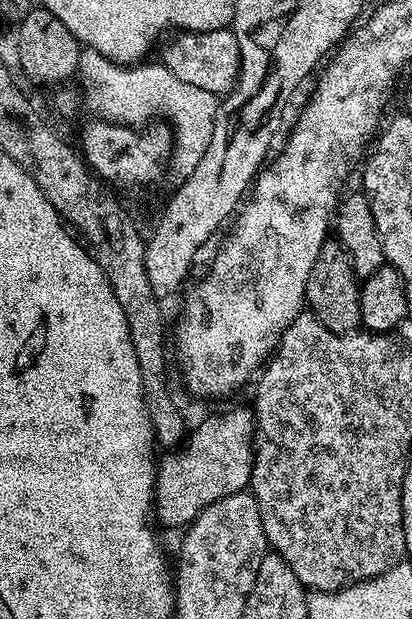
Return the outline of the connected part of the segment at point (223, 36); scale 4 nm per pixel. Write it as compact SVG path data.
M221 27L215 31L183 31L170 38L165 40L166 48L160 55L160 61L169 71L176 73L180 81L188 81L188 85L208 89L208 93L219 97L225 97L233 91L238 84L242 64L240 45L233 30Z

